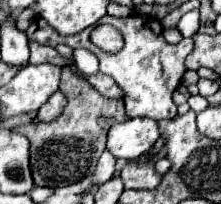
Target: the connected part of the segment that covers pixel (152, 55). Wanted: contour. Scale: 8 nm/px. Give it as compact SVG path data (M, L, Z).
M103 16L99 24L111 24L115 26L123 38L125 46L117 54L105 54L101 52L91 40L91 28L75 34L75 36L61 36L57 30L47 26L45 22L37 22L37 30L29 30L27 36L39 44L45 46L57 46L57 44L69 44L71 48L87 48L91 50L99 62L101 62L101 72L111 76L117 86L123 90L123 102L125 110L129 116L147 116L147 118L157 118L157 120L169 120L177 116L177 106L173 102L173 92L181 84L183 74L187 72L185 58L187 54L193 52L193 40L185 38L177 46L167 44L163 38L163 30L159 22L155 20L155 30L153 30L153 18L143 18L143 16L127 16L127 18L113 18L113 16Z

